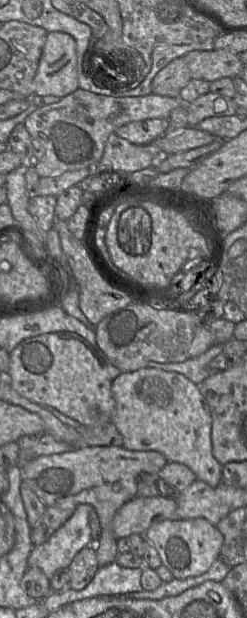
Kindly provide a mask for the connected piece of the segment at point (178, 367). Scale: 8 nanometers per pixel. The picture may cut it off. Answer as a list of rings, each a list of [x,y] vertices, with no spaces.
[[[214,344],[202,355],[194,358],[189,358],[184,362],[150,362],[148,363],[148,367],[182,374],[196,385],[199,385],[204,379],[206,379],[212,373],[216,373],[209,371],[209,362],[213,360],[222,351],[223,344]]]

